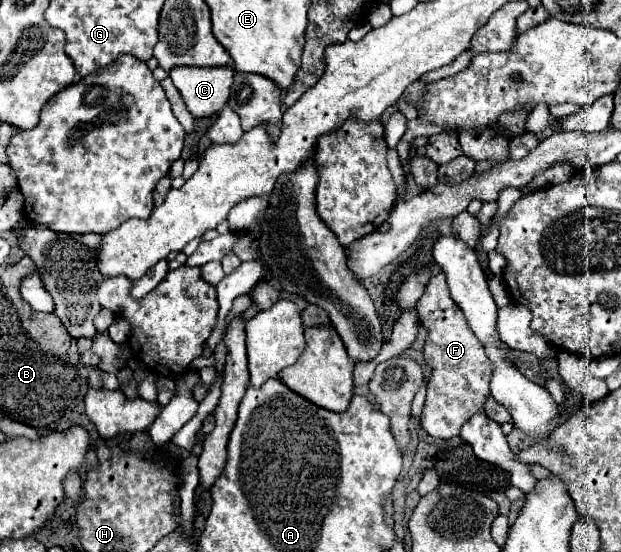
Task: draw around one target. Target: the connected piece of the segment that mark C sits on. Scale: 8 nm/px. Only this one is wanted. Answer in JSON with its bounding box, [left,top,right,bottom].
[170,66,232,116]

